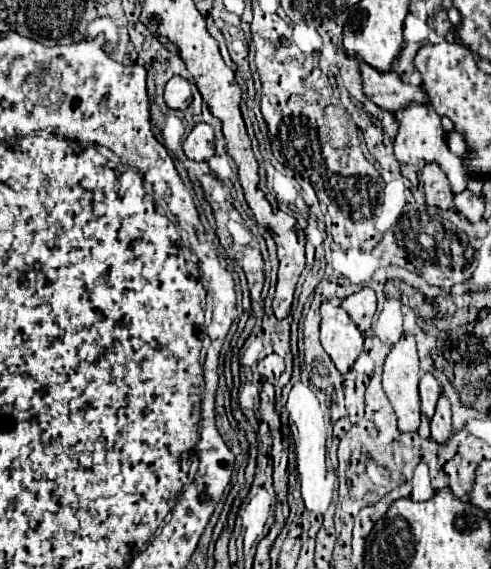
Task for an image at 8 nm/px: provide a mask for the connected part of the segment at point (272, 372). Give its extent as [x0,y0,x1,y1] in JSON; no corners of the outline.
[257,353,284,379]

